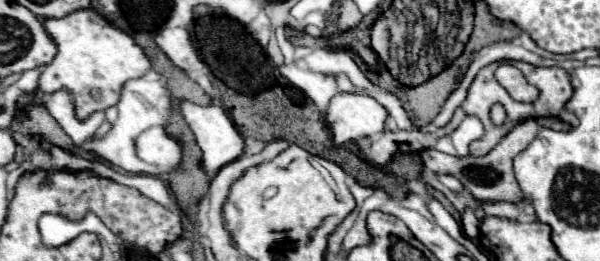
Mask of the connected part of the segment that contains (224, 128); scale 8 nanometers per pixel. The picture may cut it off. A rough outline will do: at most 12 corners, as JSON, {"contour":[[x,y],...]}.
{"contour":[[182,102],[202,150],[202,170],[216,176],[244,152],[244,140],[218,104]]}

